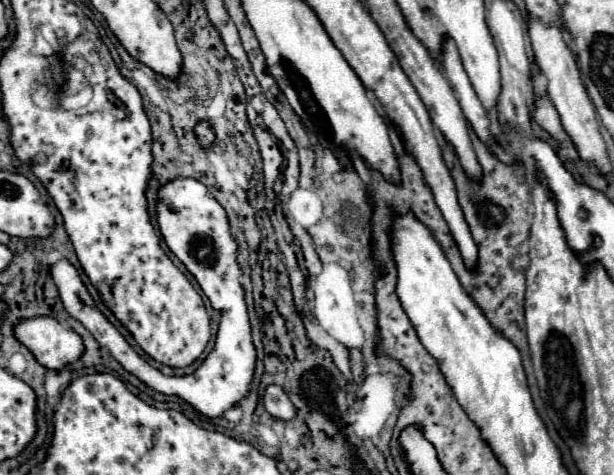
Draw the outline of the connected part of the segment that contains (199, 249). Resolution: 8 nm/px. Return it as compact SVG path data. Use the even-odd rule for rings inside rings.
M177 178L169 184L165 184L159 190L159 202L157 202L157 220L161 234L167 242L167 246L173 250L173 254L187 266L187 270L197 278L199 286L207 294L211 306L221 312L219 332L215 340L215 348L209 352L209 356L203 360L203 364L189 376L165 376L157 368L153 368L149 362L145 362L133 346L127 344L127 340L121 336L121 332L105 318L105 314L95 306L91 294L87 292L85 284L81 282L81 276L77 270L67 262L61 260L51 266L51 276L59 288L61 300L65 310L79 320L93 336L95 340L109 348L111 356L133 376L137 376L141 382L145 382L149 388L161 392L161 394L175 394L189 402L195 410L199 410L207 418L223 416L229 408L239 404L251 388L253 376L255 376L255 364L257 364L257 352L251 338L251 324L249 324L249 312L245 302L245 292L239 282L241 270L237 266L237 240L231 234L227 214L223 206L209 194L209 190L193 180L193 178Z

